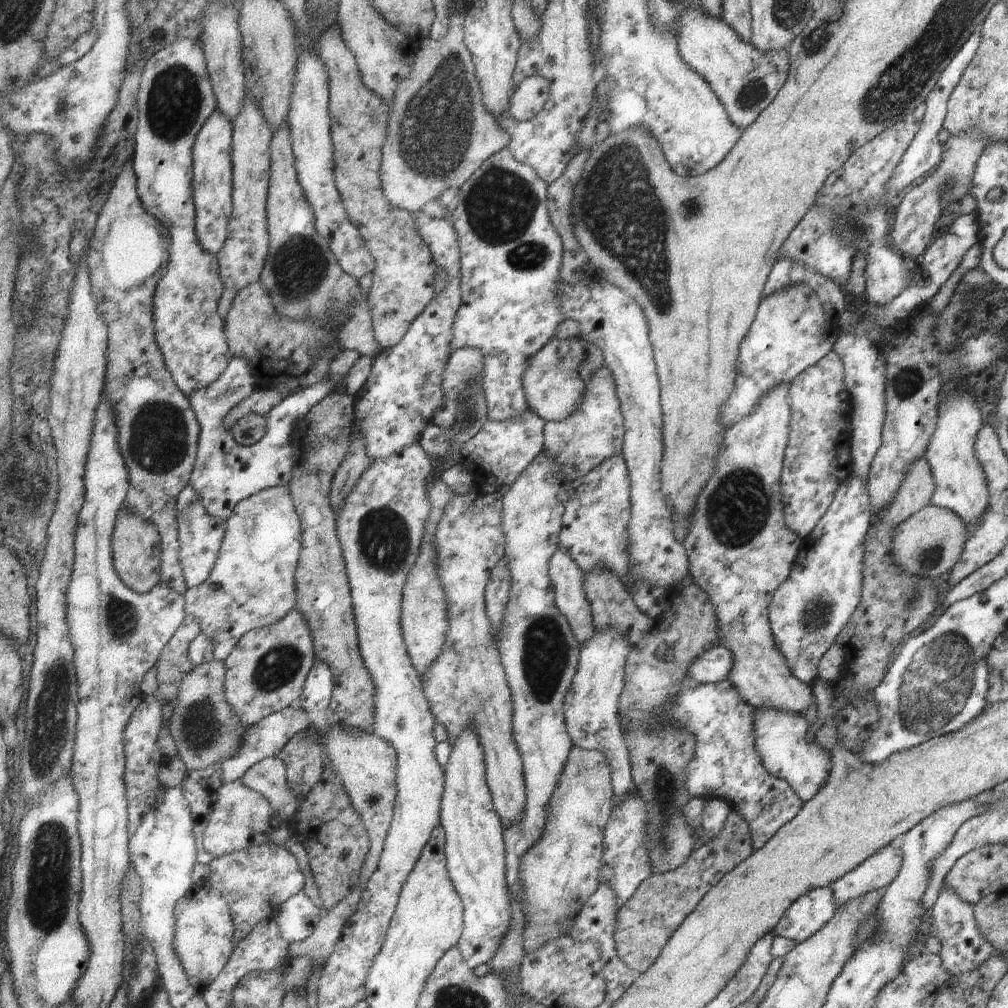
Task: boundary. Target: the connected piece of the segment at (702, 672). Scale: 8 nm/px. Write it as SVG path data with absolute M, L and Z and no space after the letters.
M717 645L703 651L698 659L691 663L689 678L695 684L718 683L730 677L732 654L723 646Z

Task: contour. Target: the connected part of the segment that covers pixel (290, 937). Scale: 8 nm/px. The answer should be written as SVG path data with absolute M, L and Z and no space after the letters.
M303 891L282 904L282 910L275 917L279 932L290 944L309 938L319 924L322 910L319 910Z

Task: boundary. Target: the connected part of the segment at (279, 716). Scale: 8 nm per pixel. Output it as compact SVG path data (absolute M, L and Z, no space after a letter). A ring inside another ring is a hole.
M293 705L284 708L282 711L274 712L266 716L261 722L254 724L252 727L248 727L242 736L244 743L242 744L241 750L227 757L223 762L224 782L230 783L234 780L241 779L258 762L269 757L278 756L291 738L298 732L307 730L311 726L312 724L309 724L309 714L307 714L307 711Z

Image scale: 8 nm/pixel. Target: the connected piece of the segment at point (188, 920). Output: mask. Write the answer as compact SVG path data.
M207 882L195 883L176 904L175 950L185 967L190 983L205 992L227 966L234 954L234 920L229 901Z

